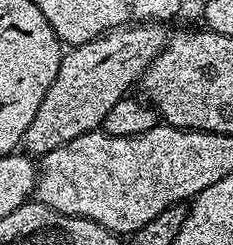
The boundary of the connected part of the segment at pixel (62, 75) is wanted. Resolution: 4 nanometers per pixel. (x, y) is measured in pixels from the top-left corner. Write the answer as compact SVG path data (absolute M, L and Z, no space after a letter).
M132 23L103 33L89 43L68 48L65 55L60 56L57 79L53 79L51 89L45 91L45 99L43 105L37 107L35 121L29 123L26 152L42 155L58 145L69 143L69 139L98 130L113 105L132 92L131 81L138 82L147 72L147 66L163 50L163 29L159 23Z

